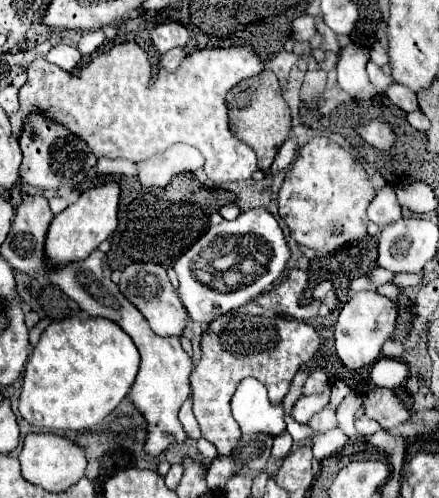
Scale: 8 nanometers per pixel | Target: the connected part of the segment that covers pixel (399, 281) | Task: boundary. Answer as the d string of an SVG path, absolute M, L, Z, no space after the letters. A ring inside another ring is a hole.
M402 273L397 274L393 279L392 282L400 287L410 287L410 286L417 286L420 285L423 278L423 273Z

